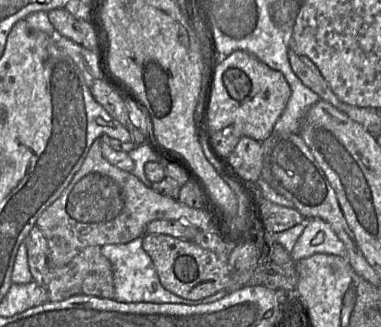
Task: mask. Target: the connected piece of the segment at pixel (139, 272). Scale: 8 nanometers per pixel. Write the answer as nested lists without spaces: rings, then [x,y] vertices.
[[[142,237],[125,244],[106,244],[101,253],[110,261],[113,270],[115,300],[120,302],[183,303],[196,305],[199,302],[184,299],[168,291],[160,283],[151,257],[142,247]]]

